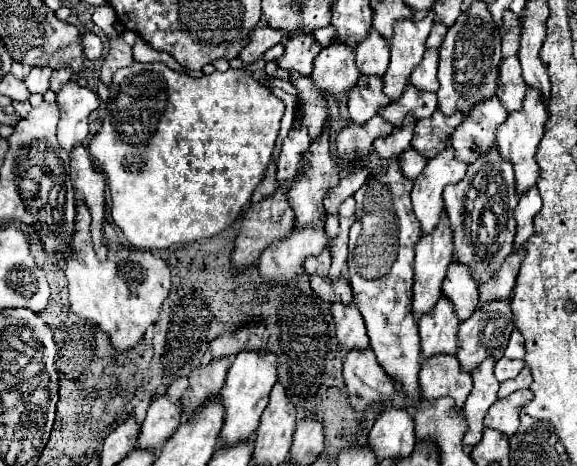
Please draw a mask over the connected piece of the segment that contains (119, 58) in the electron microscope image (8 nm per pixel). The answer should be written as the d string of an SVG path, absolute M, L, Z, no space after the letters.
M117 31L117 39L109 39L109 53L105 55L103 59L103 65L101 65L101 79L103 83L111 83L111 77L117 69L121 67L127 67L133 63L133 57L131 57L131 45L125 43L123 39L123 31Z

